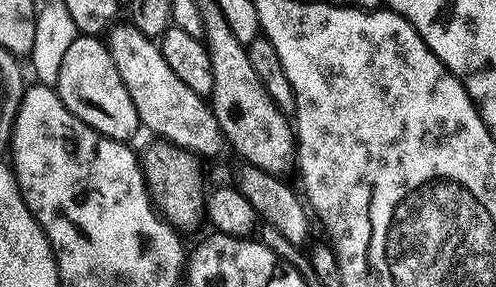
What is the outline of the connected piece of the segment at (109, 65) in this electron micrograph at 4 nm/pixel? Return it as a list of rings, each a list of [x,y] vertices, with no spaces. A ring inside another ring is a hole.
[[[77,35],[74,43],[70,43],[54,88],[73,115],[110,139],[131,142],[136,129],[141,128],[138,111],[134,111],[134,103],[130,99],[130,91],[126,91],[126,83],[122,83],[122,75],[118,75],[118,67],[114,67],[114,59],[110,59],[108,46],[99,36]]]

